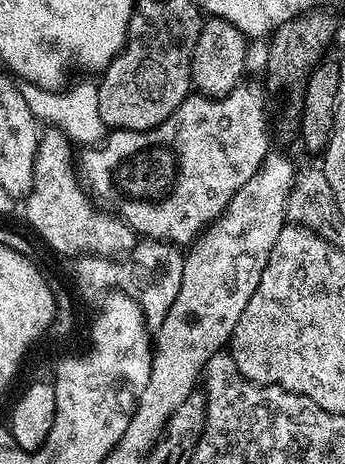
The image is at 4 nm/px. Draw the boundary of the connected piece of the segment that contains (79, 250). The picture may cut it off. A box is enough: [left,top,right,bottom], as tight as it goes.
[25,127,137,257]

